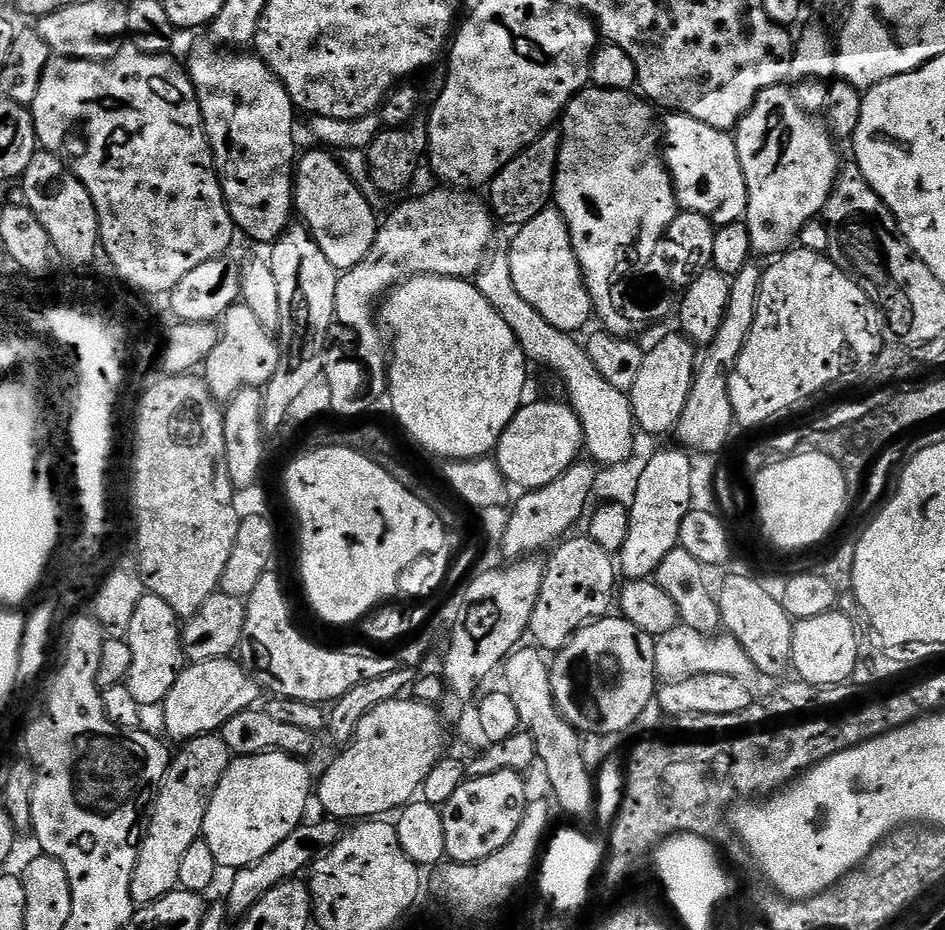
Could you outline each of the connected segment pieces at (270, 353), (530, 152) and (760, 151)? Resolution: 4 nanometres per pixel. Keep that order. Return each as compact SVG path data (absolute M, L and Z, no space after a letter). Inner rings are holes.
M237 302L224 311L220 341L218 346L214 346L214 350L210 350L210 354L203 362L202 379L208 386L208 392L215 400L227 402L232 399L234 394L241 392L243 388L263 389L273 378L279 358L280 345L277 337L273 333L262 330L262 326L258 323L258 317L252 313L250 306L246 306L243 302Z
M559 127L546 129L530 146L526 146L517 156L492 179L490 191L490 211L497 221L511 226L519 226L530 222L544 208L553 203L556 191L556 167L562 132Z
M775 84L758 94L754 106L734 129L738 162L748 187L746 223L752 251L757 257L776 258L789 251L800 231L823 213L836 181L842 172L842 159L836 153L837 141L819 119L804 111L791 87Z

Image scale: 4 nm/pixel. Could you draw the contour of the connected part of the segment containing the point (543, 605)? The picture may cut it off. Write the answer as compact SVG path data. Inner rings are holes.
M587 535L570 539L565 539L544 564L538 602L528 623L528 632L536 639L533 640L535 647L548 654L559 652L568 645L570 637L609 615L611 608L608 607L611 604L613 607L614 593L618 588L618 564L613 555L604 551L598 542Z

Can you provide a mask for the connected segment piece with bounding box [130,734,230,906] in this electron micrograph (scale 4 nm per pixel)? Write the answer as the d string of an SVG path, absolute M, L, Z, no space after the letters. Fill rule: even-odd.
M219 735L195 736L187 741L180 753L173 755L160 779L146 816L148 829L144 832L136 854L136 865L130 882L133 905L143 906L161 900L166 894L177 891L178 870L189 846L201 839L208 799L218 786L222 774L230 763L226 742Z

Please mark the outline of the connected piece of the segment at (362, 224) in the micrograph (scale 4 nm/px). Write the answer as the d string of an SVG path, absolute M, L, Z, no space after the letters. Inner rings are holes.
M319 151L303 153L294 165L294 208L322 254L326 254L326 262L345 273L370 254L378 219L369 197L346 174L339 159L331 151Z

